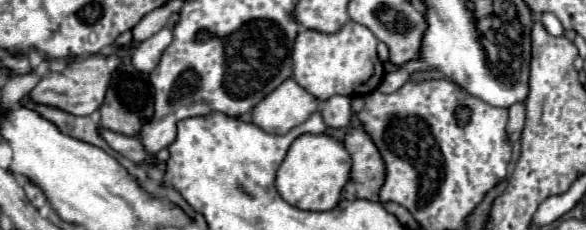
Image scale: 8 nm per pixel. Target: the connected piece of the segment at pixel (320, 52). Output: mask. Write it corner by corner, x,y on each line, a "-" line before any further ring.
355,21
345,23
337,33
331,35
301,29
291,51
293,79
319,101
327,101
327,97
333,95
369,95
381,85
385,75
383,61
377,57
375,49
375,35
367,27
355,25

